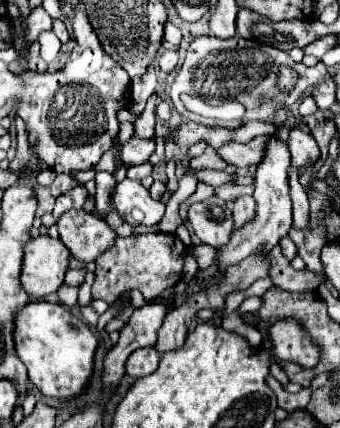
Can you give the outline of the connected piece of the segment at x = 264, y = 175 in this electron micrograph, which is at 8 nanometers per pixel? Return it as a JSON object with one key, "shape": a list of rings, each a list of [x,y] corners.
{"shape":[[[271,140],[267,144],[265,150],[265,158],[263,162],[257,166],[257,174],[255,174],[255,192],[253,198],[257,202],[257,216],[253,222],[245,224],[243,228],[235,230],[229,244],[223,246],[217,252],[217,262],[219,262],[219,270],[225,270],[231,264],[241,262],[243,258],[247,258],[251,252],[255,252],[259,246],[265,246],[267,250],[271,250],[283,236],[287,236],[289,228],[291,228],[291,200],[289,200],[289,184],[287,184],[287,168],[291,154],[289,148],[285,144],[281,144],[279,140]]]}

